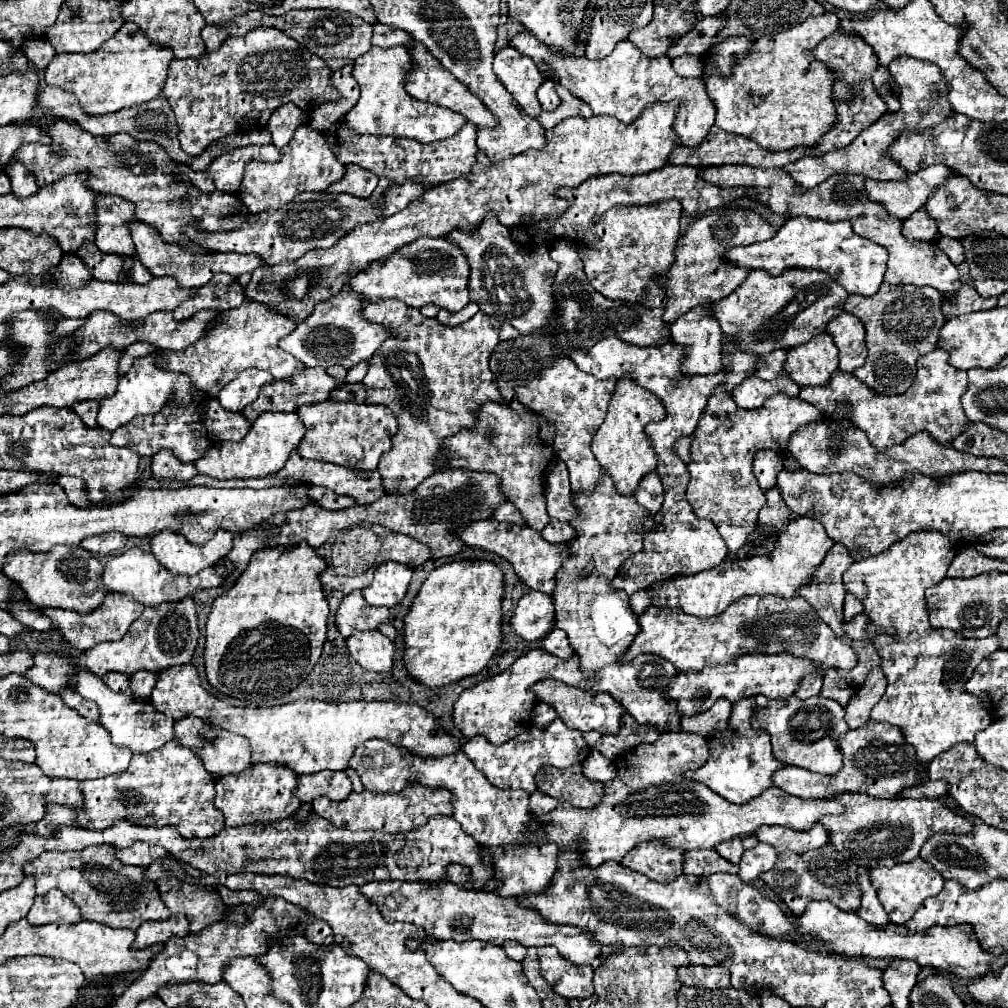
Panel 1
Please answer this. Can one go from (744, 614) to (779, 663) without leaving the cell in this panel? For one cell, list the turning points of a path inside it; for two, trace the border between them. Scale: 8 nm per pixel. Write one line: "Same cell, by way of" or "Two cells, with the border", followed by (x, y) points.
Two cells, with the border (714, 666), (734, 663), (740, 656), (745, 656), (746, 654), (774, 655), (786, 653), (815, 662), (815, 665), (819, 666), (817, 671)

